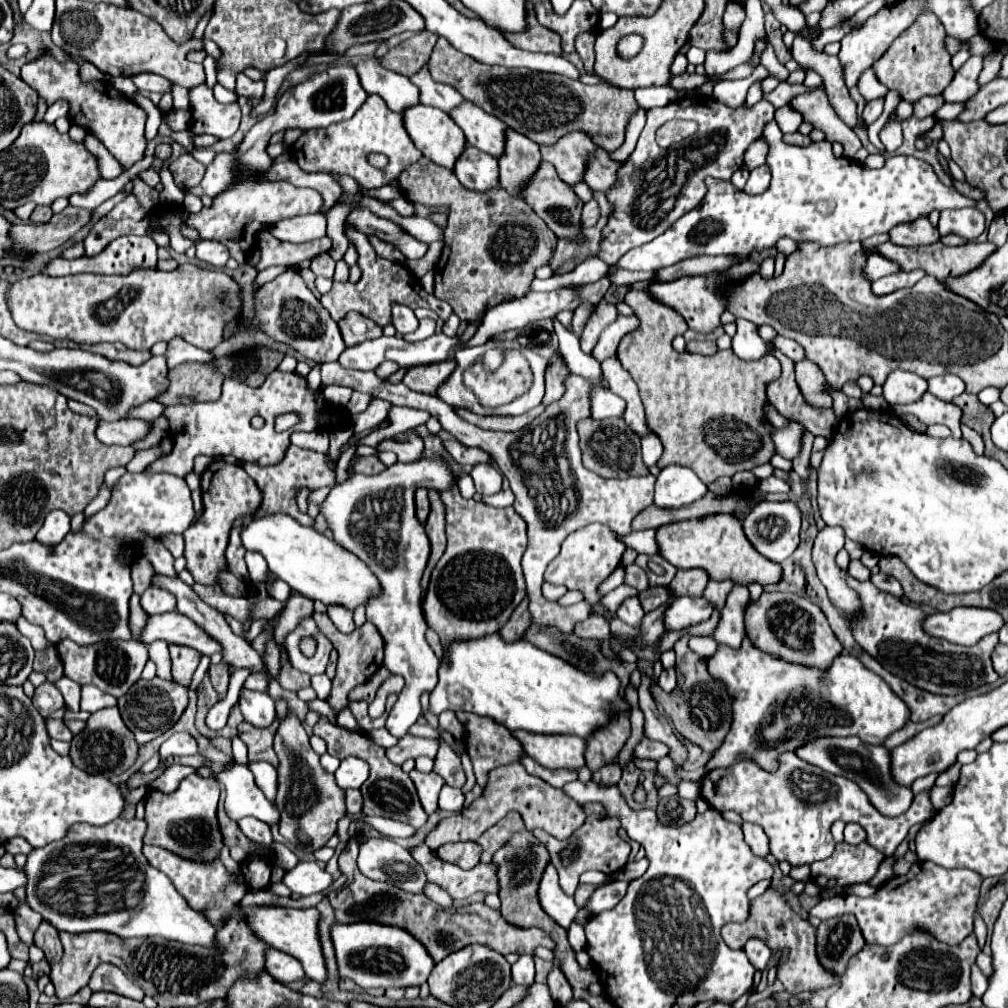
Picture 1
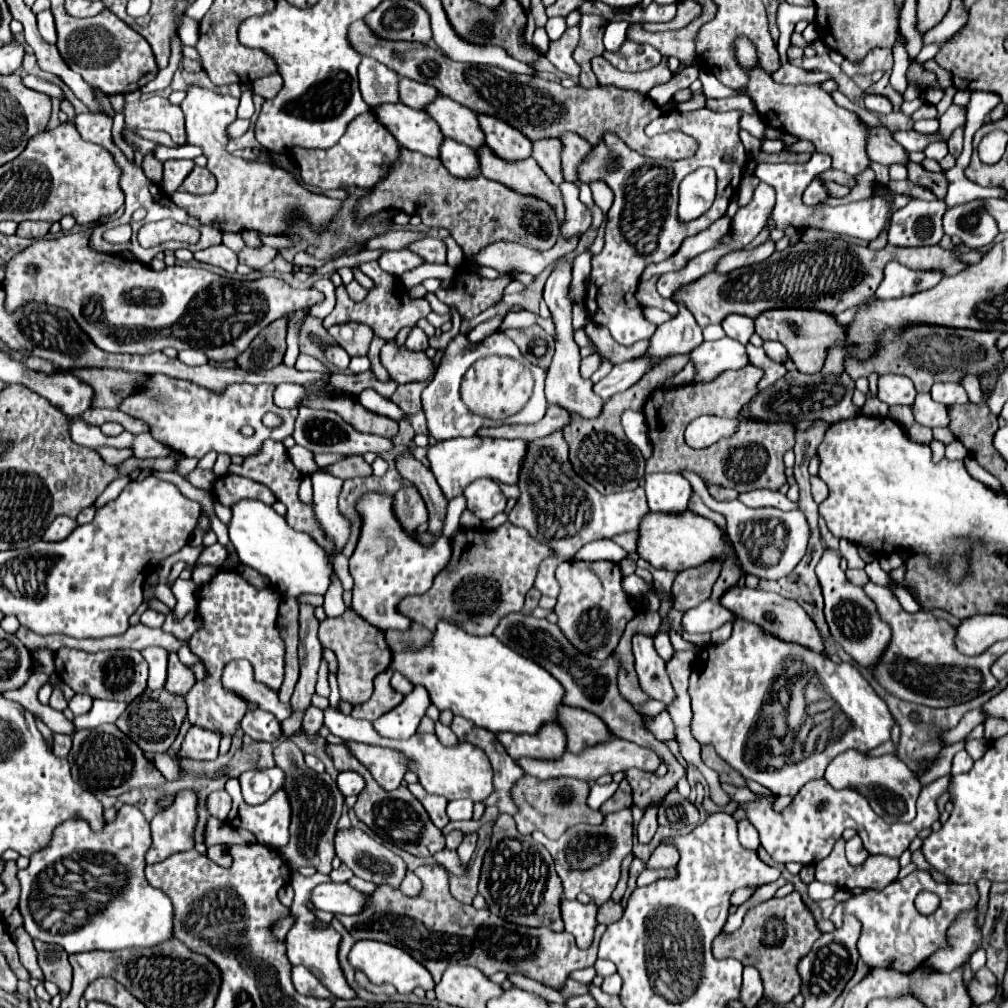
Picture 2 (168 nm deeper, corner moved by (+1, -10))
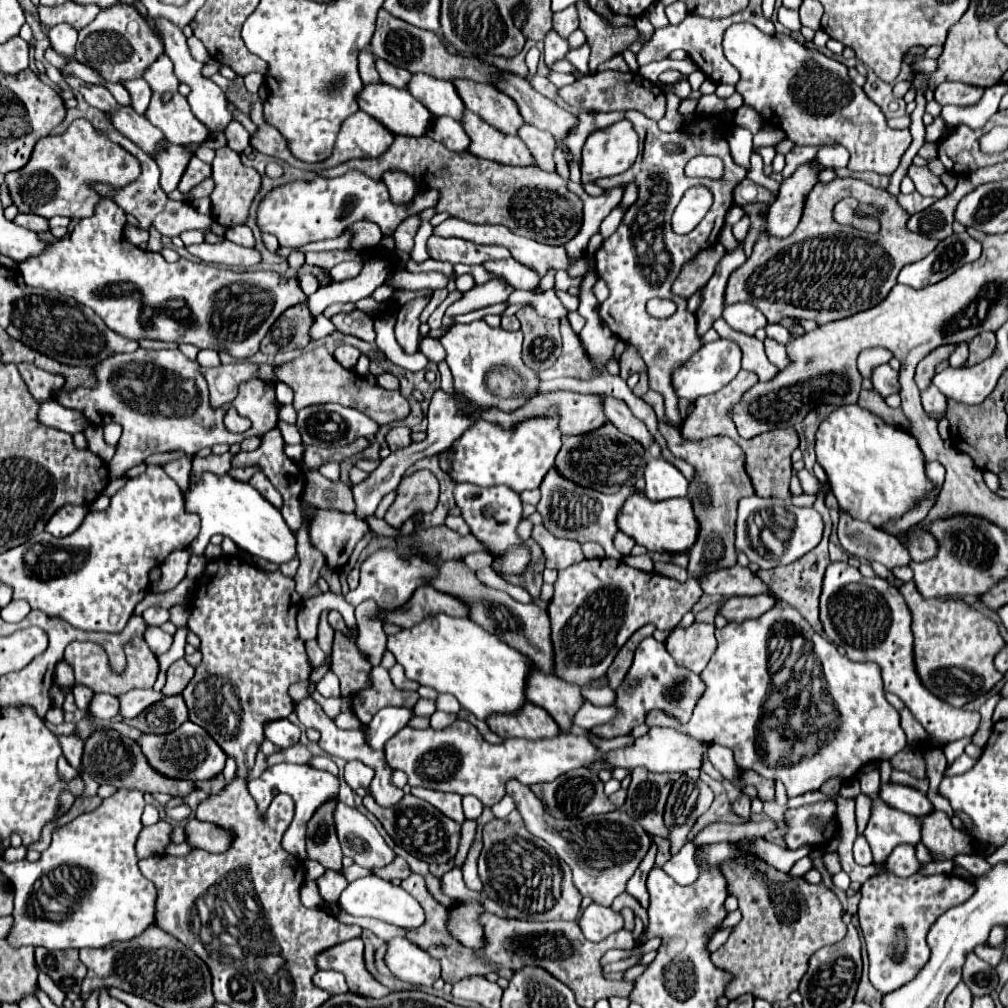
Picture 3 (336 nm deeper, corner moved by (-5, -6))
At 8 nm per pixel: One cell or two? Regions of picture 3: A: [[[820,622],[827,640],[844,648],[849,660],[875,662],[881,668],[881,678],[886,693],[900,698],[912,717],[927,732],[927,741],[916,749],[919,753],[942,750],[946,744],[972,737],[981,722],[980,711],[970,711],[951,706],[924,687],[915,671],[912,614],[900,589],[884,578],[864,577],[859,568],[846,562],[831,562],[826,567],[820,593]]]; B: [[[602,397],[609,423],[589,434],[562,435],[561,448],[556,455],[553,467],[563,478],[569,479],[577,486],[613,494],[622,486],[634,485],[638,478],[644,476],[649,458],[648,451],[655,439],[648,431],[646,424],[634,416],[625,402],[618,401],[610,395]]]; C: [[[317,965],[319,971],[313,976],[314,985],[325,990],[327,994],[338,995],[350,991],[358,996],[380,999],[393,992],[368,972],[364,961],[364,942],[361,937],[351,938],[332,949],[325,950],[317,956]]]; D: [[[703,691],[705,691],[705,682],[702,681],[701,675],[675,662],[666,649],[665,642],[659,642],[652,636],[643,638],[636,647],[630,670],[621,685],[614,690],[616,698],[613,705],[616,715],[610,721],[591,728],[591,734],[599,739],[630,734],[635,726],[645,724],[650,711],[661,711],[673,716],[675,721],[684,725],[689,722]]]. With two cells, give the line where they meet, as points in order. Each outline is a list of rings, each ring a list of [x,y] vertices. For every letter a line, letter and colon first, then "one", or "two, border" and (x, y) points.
A: one
B: two, border (609, 423), (611, 422), (620, 431), (633, 437), (647, 452)
C: two, border (319, 970), (332, 969), (340, 972), (344, 976), (349, 990)
D: one

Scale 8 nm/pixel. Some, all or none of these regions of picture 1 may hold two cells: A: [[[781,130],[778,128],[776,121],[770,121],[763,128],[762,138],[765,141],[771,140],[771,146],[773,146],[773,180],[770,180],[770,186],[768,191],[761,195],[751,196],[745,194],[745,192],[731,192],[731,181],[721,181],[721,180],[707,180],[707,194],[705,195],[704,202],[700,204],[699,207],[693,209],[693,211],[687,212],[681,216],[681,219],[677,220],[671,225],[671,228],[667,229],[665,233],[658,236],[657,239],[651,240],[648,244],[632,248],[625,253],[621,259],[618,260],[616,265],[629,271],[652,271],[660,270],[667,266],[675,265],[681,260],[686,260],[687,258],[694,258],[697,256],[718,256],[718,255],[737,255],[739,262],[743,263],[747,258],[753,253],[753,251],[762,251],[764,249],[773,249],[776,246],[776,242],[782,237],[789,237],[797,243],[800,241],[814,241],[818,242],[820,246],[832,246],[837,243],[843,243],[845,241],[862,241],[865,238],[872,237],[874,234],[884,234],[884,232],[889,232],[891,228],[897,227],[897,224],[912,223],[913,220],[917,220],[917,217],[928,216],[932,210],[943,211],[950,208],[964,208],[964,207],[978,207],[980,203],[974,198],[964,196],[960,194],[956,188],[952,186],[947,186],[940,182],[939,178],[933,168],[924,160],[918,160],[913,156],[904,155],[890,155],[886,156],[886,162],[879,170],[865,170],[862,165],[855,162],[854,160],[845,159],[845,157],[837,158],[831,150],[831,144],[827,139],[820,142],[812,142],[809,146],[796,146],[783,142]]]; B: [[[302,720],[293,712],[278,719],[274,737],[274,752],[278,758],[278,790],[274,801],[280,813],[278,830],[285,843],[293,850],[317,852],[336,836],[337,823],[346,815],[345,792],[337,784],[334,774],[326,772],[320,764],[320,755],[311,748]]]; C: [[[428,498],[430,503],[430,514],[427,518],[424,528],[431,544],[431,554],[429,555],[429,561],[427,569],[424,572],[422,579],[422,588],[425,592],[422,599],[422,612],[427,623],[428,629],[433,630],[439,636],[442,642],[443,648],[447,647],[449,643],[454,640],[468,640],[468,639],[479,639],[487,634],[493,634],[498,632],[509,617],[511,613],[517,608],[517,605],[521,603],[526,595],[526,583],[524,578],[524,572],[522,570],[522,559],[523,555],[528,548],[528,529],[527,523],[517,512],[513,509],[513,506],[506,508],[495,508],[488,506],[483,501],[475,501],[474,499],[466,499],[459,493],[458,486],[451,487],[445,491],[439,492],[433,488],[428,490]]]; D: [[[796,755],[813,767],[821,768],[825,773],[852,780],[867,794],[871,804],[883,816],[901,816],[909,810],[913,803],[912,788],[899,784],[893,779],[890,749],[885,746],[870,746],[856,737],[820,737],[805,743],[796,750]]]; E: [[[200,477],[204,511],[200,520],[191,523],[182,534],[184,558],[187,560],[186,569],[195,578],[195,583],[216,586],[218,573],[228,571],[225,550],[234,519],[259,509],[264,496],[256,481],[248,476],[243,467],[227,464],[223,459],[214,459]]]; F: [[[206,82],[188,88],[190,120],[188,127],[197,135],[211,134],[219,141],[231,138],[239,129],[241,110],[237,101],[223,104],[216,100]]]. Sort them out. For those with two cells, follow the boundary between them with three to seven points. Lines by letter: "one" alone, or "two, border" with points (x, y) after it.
A: one
B: one
C: two, border (440, 492), (439, 494), (445, 508), (445, 549), (429, 572), (425, 591)
D: one
E: one
F: one

